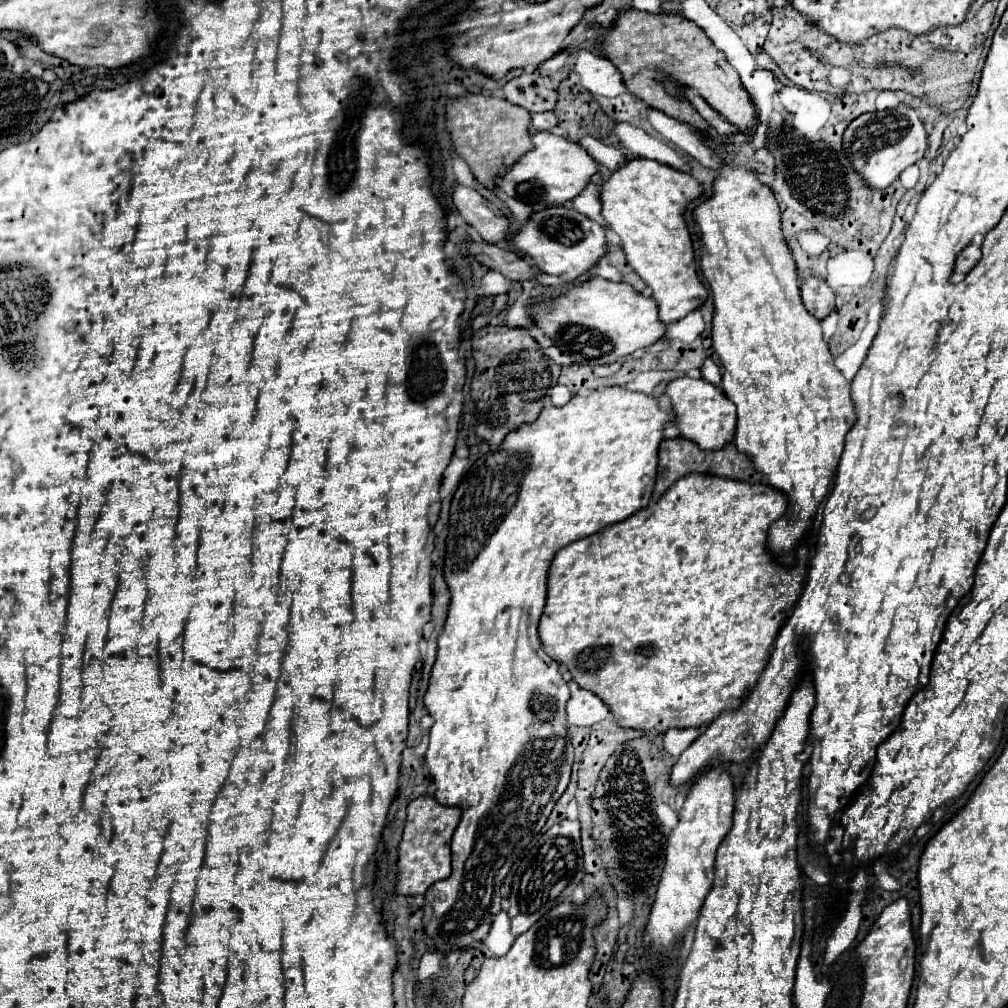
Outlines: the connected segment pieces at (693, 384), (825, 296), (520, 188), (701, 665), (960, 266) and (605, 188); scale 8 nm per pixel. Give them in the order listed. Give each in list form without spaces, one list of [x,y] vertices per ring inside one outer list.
[[[684,374],[676,380],[670,380],[664,394],[670,398],[674,422],[684,438],[696,442],[706,450],[722,448],[726,442],[732,442],[736,428],[736,408],[734,402],[726,398],[726,394],[718,386],[706,382],[704,378],[690,378]]]
[[[814,276],[808,278],[800,290],[802,290],[802,302],[806,310],[816,318],[824,318],[836,308],[836,296],[822,278],[814,278]]]
[[[530,132],[530,140],[534,148],[526,152],[526,156],[522,156],[516,164],[512,164],[506,174],[496,180],[496,186],[502,188],[508,196],[532,206],[534,210],[570,202],[586,188],[590,176],[598,170],[594,158],[564,136],[556,136],[552,132]]]
[[[690,474],[682,480],[674,482],[666,494],[660,496],[660,500],[652,506],[646,506],[626,518],[624,522],[616,522],[612,526],[606,526],[604,530],[576,540],[568,546],[564,546],[552,560],[550,574],[548,574],[548,602],[544,608],[544,614],[540,618],[540,640],[544,644],[544,650],[550,658],[564,664],[574,680],[594,692],[598,698],[602,698],[608,708],[612,710],[616,722],[620,726],[628,728],[640,728],[644,732],[654,730],[658,734],[666,732],[668,728],[700,728],[710,724],[718,714],[726,710],[738,710],[742,702],[746,700],[760,674],[764,672],[768,658],[770,658],[770,646],[774,644],[780,626],[786,620],[786,612],[794,608],[798,598],[802,596],[804,582],[806,582],[806,568],[810,558],[810,546],[808,540],[804,540],[794,556],[794,564],[782,564],[776,560],[776,556],[768,550],[768,528],[774,520],[782,518],[788,510],[788,498],[784,492],[768,486],[768,484],[750,484],[742,480],[730,480],[720,476],[708,476],[708,474]]]
[[[968,244],[968,246],[958,254],[954,270],[960,272],[960,274],[966,274],[966,272],[980,260],[980,256],[982,256],[980,246],[976,246],[976,244]]]
[[[630,158],[626,164],[610,172],[610,178],[606,178],[600,184],[600,202],[602,202],[602,218],[606,222],[608,230],[614,230],[622,244],[626,262],[634,268],[634,272],[646,282],[646,286],[652,288],[652,300],[658,302],[658,318],[662,324],[672,324],[680,318],[684,318],[688,312],[696,310],[706,300],[706,288],[700,284],[694,268],[694,250],[690,232],[686,228],[686,222],[682,218],[686,204],[692,198],[698,198],[702,192],[702,186],[690,176],[680,170],[668,168],[666,164],[660,164],[656,160],[648,158]]]

